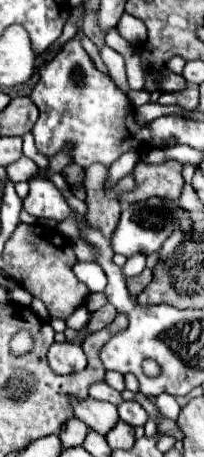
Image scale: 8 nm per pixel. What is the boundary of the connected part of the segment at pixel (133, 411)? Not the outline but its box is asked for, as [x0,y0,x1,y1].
[120,401,148,427]

